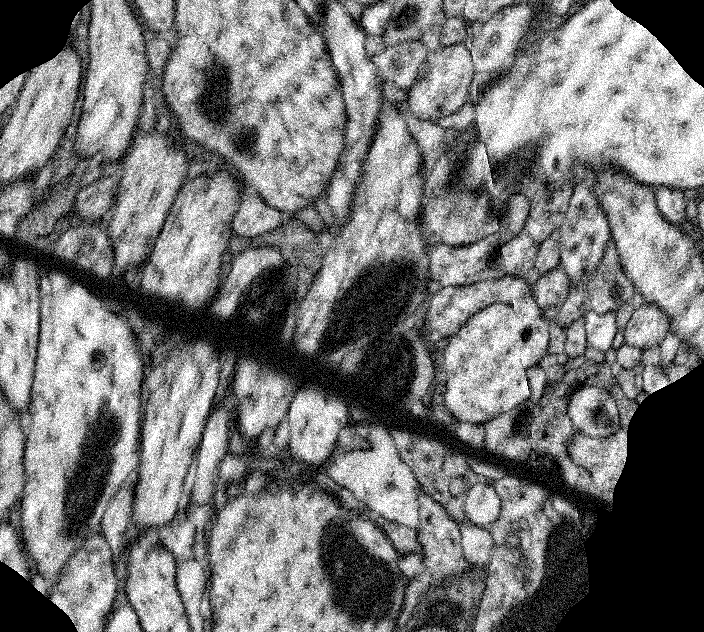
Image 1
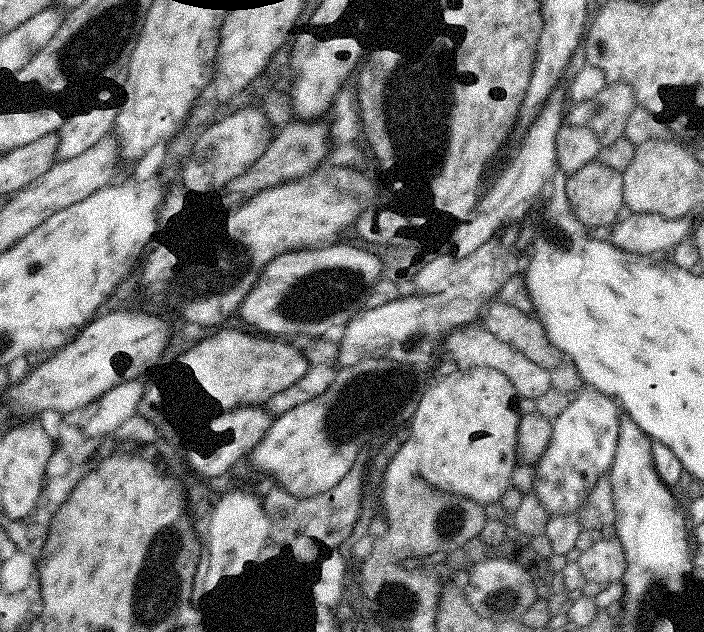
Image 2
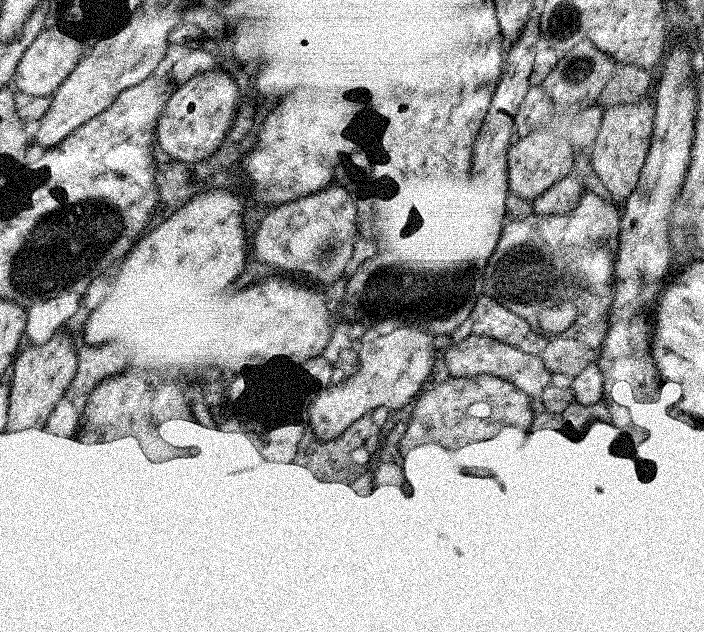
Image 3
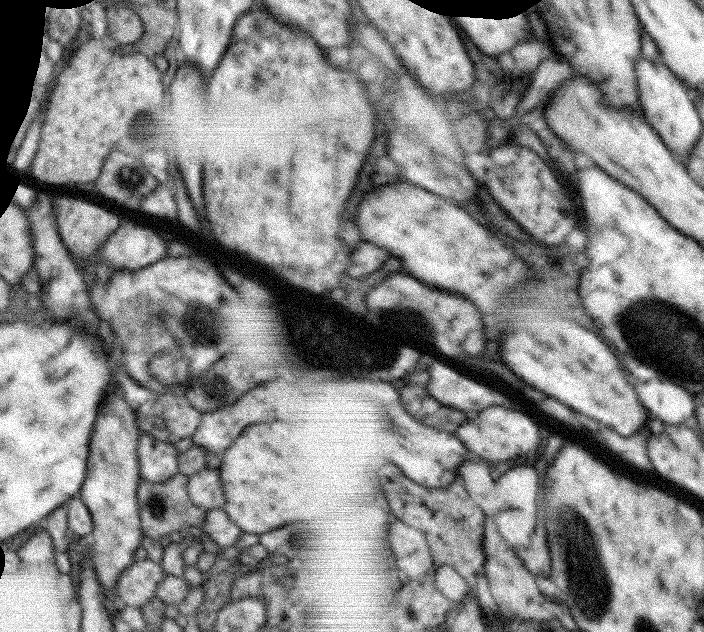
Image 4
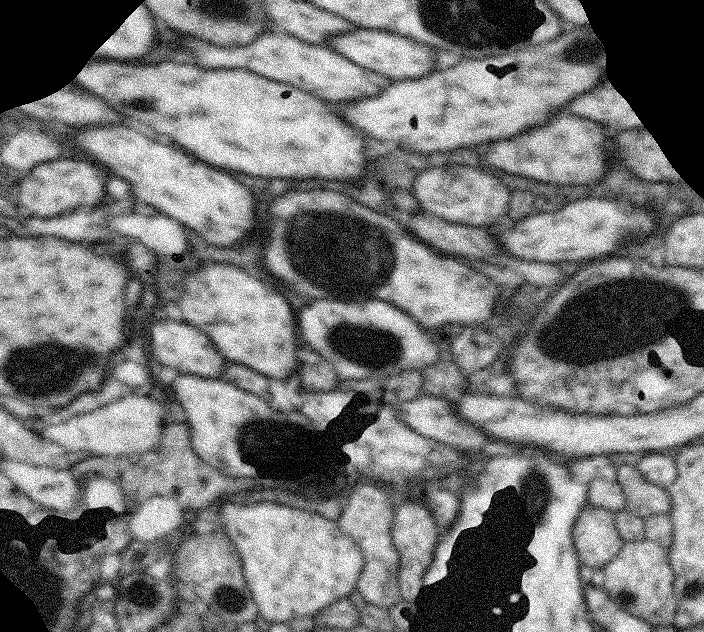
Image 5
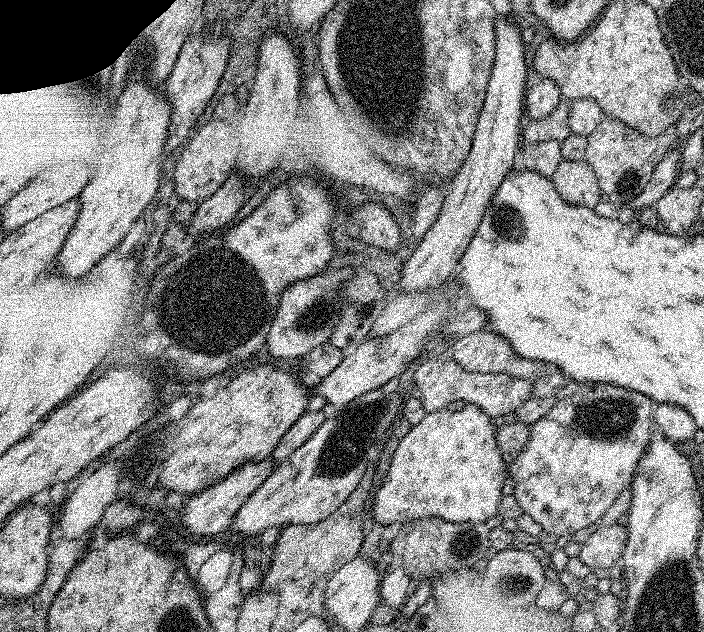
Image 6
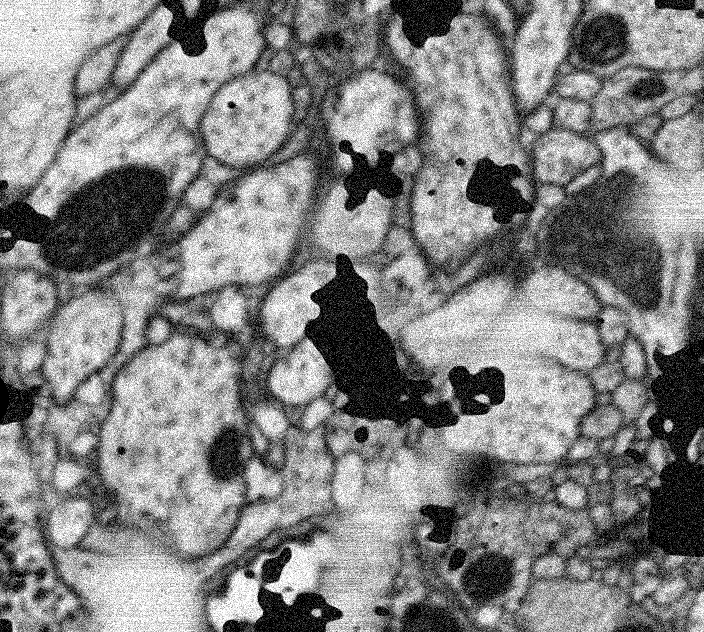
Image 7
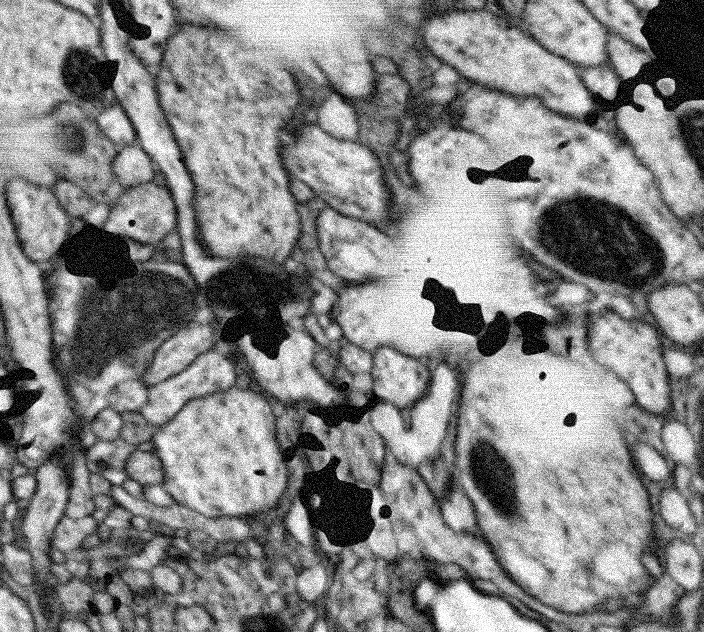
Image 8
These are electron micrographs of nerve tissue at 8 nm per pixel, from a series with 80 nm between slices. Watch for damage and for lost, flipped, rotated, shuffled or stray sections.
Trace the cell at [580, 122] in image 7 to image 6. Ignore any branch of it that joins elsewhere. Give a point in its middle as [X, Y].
[546, 159]

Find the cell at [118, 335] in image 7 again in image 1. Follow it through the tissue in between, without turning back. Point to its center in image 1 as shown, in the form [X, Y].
[151, 587]

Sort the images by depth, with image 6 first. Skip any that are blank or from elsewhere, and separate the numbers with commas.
6, 5, 2, 1, 4, 3, 8, 7

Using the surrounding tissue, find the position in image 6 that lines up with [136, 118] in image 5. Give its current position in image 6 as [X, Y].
[3, 445]

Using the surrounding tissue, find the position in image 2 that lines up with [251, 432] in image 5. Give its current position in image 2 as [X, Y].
[322, 427]

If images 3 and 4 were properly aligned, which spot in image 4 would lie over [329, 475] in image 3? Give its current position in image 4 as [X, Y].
[424, 511]

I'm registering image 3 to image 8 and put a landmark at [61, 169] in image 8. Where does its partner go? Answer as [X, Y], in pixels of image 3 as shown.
[597, 96]

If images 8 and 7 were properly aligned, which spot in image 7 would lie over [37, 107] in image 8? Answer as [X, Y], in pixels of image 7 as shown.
[660, 66]

